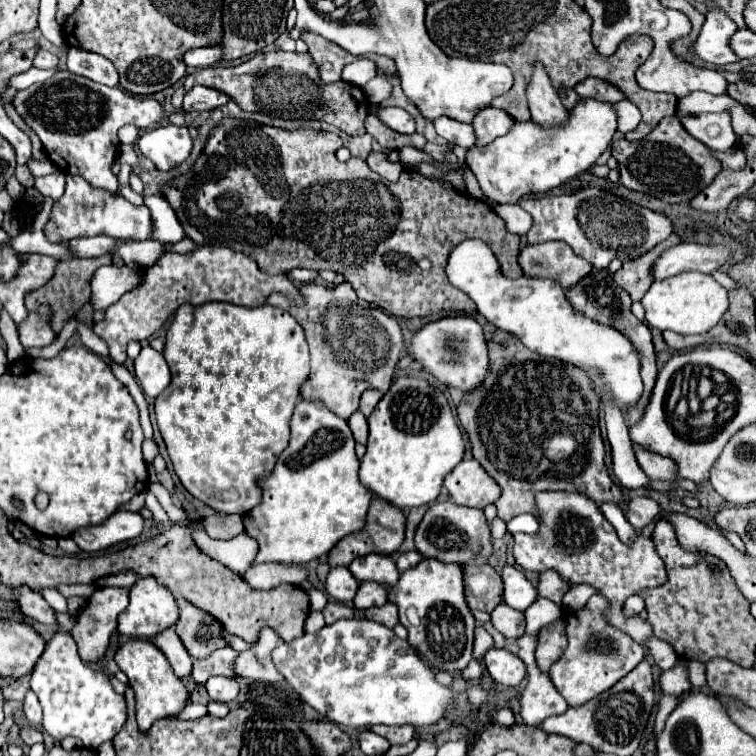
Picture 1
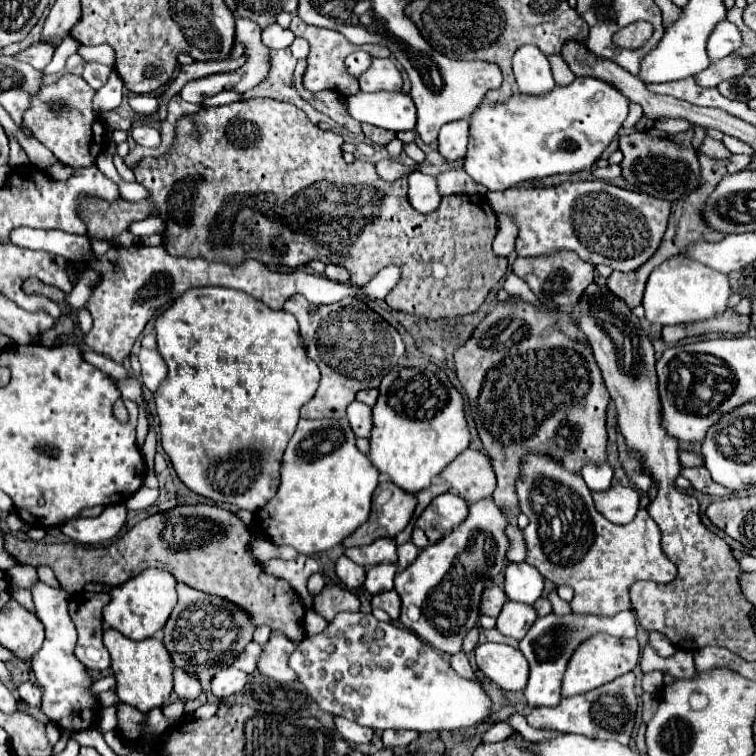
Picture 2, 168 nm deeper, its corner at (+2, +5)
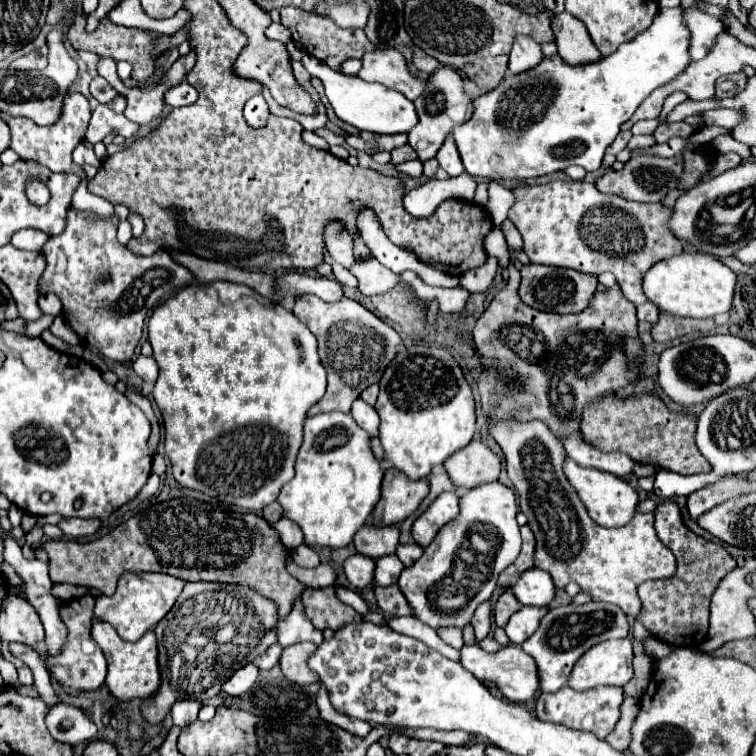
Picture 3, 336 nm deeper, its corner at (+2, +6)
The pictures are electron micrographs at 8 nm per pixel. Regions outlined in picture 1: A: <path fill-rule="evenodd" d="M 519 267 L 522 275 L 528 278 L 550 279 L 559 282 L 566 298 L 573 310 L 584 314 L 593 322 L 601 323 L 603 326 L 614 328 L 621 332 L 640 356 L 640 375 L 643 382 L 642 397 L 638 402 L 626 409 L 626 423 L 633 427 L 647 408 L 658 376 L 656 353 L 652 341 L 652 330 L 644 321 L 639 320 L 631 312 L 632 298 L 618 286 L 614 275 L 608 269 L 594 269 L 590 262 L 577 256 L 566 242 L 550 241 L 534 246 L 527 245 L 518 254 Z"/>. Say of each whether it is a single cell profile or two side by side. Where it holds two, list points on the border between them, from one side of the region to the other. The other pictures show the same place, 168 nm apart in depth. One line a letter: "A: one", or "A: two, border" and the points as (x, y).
A: two, border (593, 268), (585, 277), (566, 291)

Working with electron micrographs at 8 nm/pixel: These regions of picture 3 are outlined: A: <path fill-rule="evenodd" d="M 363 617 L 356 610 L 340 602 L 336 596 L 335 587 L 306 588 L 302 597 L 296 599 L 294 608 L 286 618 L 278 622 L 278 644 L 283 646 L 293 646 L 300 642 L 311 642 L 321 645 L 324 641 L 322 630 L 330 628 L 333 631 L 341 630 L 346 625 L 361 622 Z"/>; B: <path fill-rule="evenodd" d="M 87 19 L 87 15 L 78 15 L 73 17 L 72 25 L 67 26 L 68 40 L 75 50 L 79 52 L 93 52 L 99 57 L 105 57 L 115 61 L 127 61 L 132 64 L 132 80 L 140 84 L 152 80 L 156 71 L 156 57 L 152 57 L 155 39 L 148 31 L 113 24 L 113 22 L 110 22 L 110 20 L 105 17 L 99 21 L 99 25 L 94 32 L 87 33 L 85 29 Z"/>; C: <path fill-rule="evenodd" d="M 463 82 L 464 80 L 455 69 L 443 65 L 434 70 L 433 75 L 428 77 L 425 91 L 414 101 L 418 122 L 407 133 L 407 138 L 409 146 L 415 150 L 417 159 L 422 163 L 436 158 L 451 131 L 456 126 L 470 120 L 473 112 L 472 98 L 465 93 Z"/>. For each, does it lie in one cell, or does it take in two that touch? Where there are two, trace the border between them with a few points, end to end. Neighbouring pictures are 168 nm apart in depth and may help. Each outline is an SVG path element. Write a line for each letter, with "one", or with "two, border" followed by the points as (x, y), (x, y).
A: two, border (300, 598), (304, 615), (320, 631)
B: one
C: one

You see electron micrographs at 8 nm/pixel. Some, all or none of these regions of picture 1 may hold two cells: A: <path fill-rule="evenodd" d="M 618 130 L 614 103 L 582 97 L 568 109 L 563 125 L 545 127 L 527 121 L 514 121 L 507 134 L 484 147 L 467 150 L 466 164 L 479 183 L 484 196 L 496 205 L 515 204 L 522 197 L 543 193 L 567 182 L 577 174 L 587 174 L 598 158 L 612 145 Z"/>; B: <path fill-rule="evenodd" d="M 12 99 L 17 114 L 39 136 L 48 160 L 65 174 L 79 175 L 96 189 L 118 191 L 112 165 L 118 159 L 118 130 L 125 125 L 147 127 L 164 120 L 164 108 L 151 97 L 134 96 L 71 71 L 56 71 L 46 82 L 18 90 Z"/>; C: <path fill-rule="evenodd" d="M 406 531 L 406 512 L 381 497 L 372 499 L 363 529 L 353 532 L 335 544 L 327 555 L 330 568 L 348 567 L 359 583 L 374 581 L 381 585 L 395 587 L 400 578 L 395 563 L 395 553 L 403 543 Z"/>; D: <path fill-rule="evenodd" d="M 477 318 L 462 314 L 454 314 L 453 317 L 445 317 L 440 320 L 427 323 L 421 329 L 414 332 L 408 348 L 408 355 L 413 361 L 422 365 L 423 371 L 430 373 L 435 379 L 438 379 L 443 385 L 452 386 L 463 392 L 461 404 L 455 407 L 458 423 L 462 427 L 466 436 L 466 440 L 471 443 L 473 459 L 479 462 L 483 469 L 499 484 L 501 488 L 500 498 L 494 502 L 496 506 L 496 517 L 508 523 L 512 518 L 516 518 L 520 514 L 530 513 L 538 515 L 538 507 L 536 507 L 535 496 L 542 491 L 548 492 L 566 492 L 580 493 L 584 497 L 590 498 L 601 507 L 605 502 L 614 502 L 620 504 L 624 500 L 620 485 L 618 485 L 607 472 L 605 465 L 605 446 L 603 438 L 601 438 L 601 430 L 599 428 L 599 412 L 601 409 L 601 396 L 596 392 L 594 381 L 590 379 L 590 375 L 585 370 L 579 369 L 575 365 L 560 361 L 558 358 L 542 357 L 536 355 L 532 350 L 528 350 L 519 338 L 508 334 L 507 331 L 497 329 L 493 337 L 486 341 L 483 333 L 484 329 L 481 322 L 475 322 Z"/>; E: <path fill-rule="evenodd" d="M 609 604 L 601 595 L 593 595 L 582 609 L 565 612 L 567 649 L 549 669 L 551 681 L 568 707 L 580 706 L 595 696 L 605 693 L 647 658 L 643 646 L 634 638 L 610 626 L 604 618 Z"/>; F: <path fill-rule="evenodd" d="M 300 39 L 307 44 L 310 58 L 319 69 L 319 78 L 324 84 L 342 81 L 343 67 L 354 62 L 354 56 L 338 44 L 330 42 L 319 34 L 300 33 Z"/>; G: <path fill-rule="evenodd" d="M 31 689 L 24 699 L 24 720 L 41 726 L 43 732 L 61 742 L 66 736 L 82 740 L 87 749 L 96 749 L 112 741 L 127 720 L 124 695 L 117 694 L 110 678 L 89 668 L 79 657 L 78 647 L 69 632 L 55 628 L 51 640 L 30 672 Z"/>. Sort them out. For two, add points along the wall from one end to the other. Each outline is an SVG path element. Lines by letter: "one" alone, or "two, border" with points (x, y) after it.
A: one
B: one
C: two, border (394, 555), (391, 553), (367, 553), (357, 557), (348, 567)
D: two, border (487, 341), (488, 365), (486, 374), (477, 387), (463, 393)
E: one
F: one
G: two, border (30, 690), (35, 694), (41, 707), (41, 725)

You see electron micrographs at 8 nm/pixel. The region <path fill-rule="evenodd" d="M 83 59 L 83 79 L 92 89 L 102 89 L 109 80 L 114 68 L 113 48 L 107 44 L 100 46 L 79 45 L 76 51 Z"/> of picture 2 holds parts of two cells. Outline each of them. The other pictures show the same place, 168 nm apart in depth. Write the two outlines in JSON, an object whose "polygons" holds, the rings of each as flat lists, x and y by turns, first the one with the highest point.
{"polygons":[[[80,44,76,52,81,55,84,60,99,61,99,63,114,66,113,48,107,44,100,46,83,46]],[[85,60,83,65,83,79,89,83,92,89,102,89,109,80,109,75,113,72,114,68,109,64,99,63,99,61]]]}

